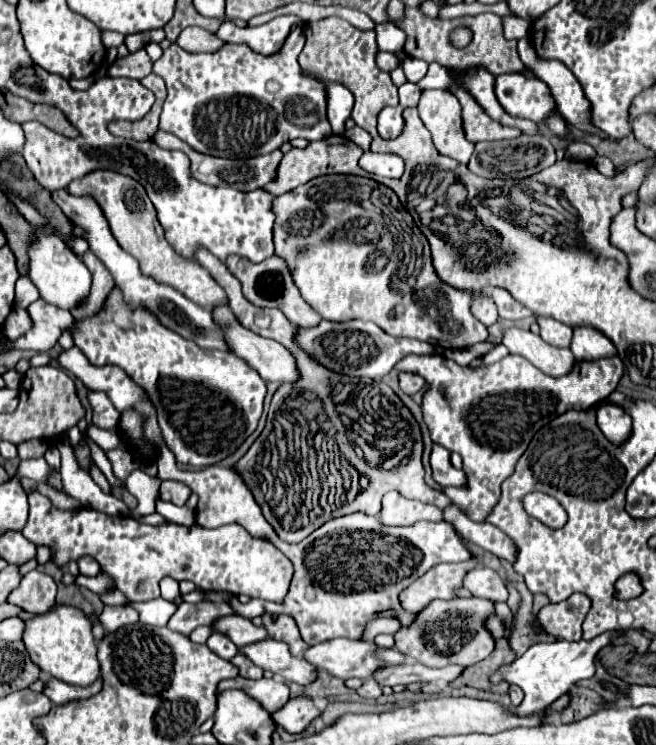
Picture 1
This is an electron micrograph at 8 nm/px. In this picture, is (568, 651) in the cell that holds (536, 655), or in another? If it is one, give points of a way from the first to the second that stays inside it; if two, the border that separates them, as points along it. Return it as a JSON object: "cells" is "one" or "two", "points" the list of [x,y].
{"cells":"one","points":[[563,651]]}

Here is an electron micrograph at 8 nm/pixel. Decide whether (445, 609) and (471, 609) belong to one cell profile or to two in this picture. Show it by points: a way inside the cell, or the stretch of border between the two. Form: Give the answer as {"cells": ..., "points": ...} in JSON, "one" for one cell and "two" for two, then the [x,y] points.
{"cells":"one","points":[[457,603]]}

